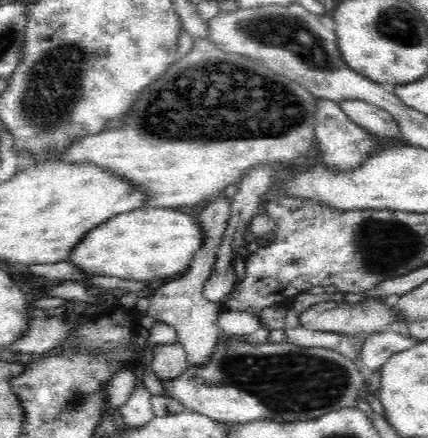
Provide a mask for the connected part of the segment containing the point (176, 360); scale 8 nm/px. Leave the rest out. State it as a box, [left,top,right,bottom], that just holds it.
[150,341,188,382]

